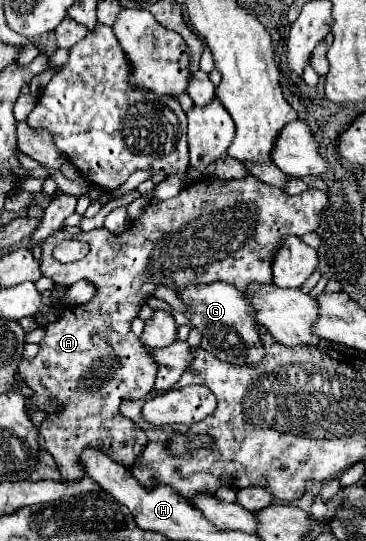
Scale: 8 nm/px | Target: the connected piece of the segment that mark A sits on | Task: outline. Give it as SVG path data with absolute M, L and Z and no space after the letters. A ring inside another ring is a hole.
M204 177L194 185L184 187L172 199L152 199L144 207L144 213L134 219L130 229L122 235L114 235L102 227L92 233L80 235L58 231L48 237L48 241L42 245L42 275L50 277L60 287L70 287L82 279L98 287L96 297L86 305L56 305L58 319L46 325L46 335L40 341L38 355L18 367L20 377L34 391L32 403L40 405L48 413L48 417L40 425L42 449L54 457L62 479L78 481L84 477L84 469L80 469L80 453L88 445L92 445L92 449L104 449L104 453L108 453L108 457L112 457L114 461L120 461L120 465L132 467L136 465L140 453L144 451L144 445L148 443L146 433L132 421L124 419L118 407L122 399L140 399L154 389L158 365L152 353L132 333L130 323L138 317L140 307L146 305L150 297L154 297L156 287L166 285L174 291L180 291L184 289L184 285L190 283L208 285L214 281L224 281L244 293L244 289L248 289L252 281L260 281L260 285L272 285L272 255L276 253L276 249L280 249L286 237L304 237L306 233L316 231L326 201L326 193L318 189L308 189L300 195L286 195L282 189L270 187L256 177L238 181L218 181ZM62 239L86 241L90 245L90 253L80 261L60 263L52 257L52 249Z

